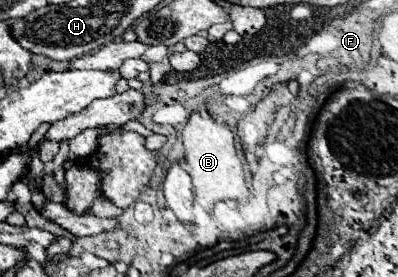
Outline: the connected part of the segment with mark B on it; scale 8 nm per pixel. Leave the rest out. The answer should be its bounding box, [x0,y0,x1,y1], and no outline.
[182,112,246,204]

